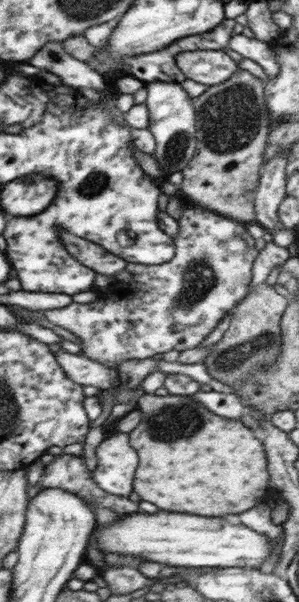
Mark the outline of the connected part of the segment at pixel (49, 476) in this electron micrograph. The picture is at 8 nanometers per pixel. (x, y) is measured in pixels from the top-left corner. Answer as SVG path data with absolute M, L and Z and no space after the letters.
M61 453L44 465L43 476L31 486L32 491L42 489L64 489L68 493L84 497L86 502L94 507L106 507L114 513L126 515L138 509L130 499L118 497L100 491L92 478L92 473L86 468L82 456Z

